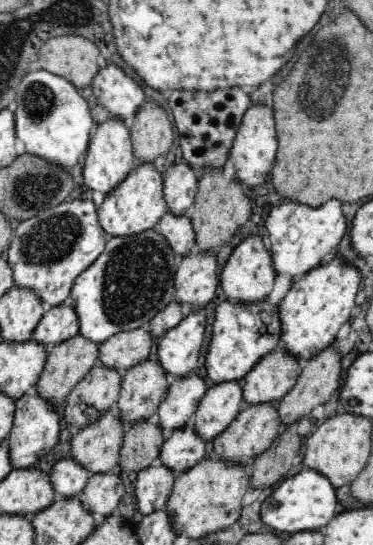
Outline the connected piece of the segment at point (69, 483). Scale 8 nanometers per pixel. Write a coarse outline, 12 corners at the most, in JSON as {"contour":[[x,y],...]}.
{"contour":[[72,455],[51,468],[57,497],[75,497],[91,473]]}

